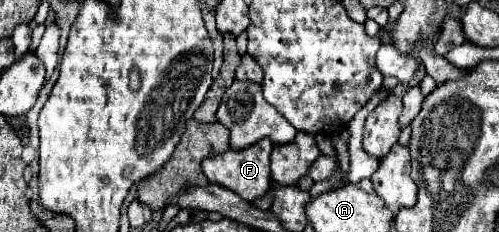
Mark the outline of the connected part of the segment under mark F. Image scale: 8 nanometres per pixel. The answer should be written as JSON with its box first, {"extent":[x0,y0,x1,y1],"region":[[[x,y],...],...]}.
{"extent":[202,139,272,201],"region":[[[260,139],[258,143],[246,147],[246,149],[228,149],[222,155],[212,155],[202,161],[202,171],[208,177],[210,183],[218,183],[222,187],[232,189],[246,201],[254,201],[258,197],[264,197],[268,187],[270,187],[270,151],[272,151],[272,141],[270,139]]]}

